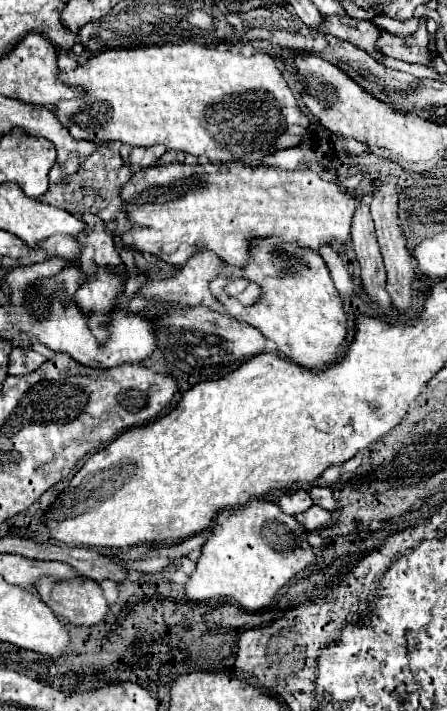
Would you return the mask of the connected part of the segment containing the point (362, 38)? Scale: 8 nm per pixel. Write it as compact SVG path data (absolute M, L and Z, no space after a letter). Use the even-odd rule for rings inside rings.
M346 13L342 15L332 15L332 17L322 17L320 23L322 33L330 33L338 39L344 39L368 53L376 53L376 41L380 37L380 31L376 29L374 23L364 21L364 19L352 19Z

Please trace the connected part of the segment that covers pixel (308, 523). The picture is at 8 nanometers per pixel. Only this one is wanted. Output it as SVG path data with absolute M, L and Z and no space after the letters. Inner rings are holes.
M312 505L310 509L306 509L304 513L300 513L296 519L306 527L306 531L316 531L320 527L326 527L326 523L330 521L330 511L318 507L318 505Z

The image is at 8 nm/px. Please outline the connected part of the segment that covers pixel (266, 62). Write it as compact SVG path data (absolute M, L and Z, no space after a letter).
M180 43L180 45L150 45L150 47L134 47L134 49L108 49L102 51L94 57L90 57L84 65L80 63L76 69L60 69L60 79L64 83L70 85L80 85L86 95L82 99L70 99L70 101L60 101L54 105L54 115L58 115L60 123L70 131L70 135L74 135L76 139L90 139L90 141L120 141L132 147L150 147L156 143L166 145L166 149L174 149L174 151L182 151L182 153L190 153L196 157L208 157L210 161L220 161L220 163L242 163L242 165L252 165L252 163L260 163L268 153L280 151L280 149L290 149L294 145L300 143L302 135L308 131L308 117L300 111L294 93L290 91L290 87L286 85L286 81L282 79L280 69L276 67L274 59L268 57L264 51L256 51L250 57L244 57L242 53L232 53L232 51L218 51L218 49L208 49L202 47L198 43Z

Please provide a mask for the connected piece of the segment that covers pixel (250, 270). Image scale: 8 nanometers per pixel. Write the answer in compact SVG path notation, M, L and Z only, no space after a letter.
M256 239L254 247L250 247L250 259L242 267L242 277L260 287L262 301L248 307L228 301L224 287L230 279L216 277L210 283L210 291L224 305L226 313L256 327L284 357L306 369L324 369L334 363L340 345L346 345L346 313L342 313L342 299L330 279L328 267L316 251L302 249L298 243Z

